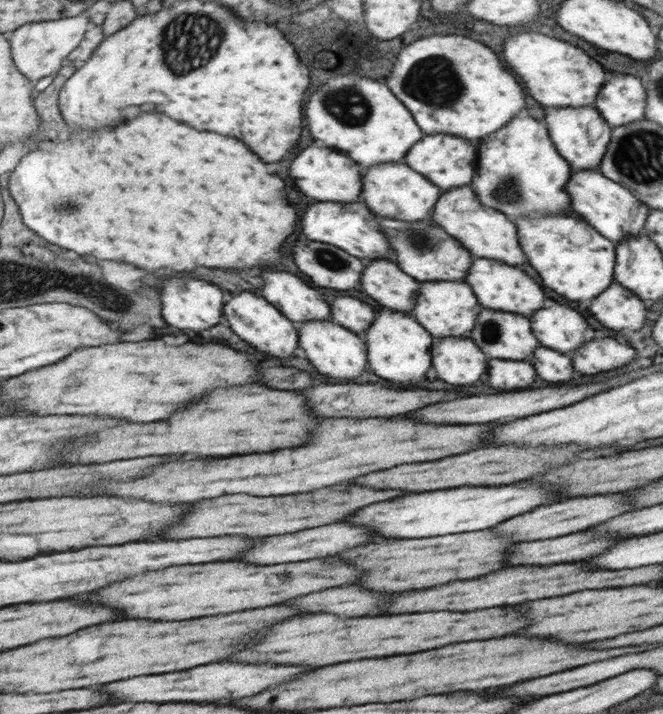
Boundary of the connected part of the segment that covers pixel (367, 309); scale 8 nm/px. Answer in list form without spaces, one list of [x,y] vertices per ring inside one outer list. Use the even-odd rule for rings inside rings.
[[[338,296],[332,302],[334,302],[334,318],[332,320],[342,322],[342,326],[349,328],[356,334],[364,334],[377,318],[372,306],[364,304],[358,298]]]

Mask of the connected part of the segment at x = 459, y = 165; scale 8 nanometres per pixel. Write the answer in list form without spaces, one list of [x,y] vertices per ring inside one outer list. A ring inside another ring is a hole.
[[[436,134],[436,136],[424,136],[418,141],[418,146],[410,149],[406,162],[410,162],[418,174],[425,175],[433,182],[438,182],[442,190],[452,190],[464,184],[471,184],[476,170],[477,148],[472,146],[470,140],[465,138],[456,138],[456,136],[446,136],[446,134]]]

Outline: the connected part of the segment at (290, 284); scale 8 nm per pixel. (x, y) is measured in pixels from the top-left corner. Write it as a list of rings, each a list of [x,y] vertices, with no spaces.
[[[266,270],[262,274],[262,280],[262,296],[270,298],[270,302],[274,302],[274,306],[278,306],[278,310],[282,310],[282,314],[286,314],[286,318],[292,322],[330,318],[330,304],[302,278],[288,272]]]

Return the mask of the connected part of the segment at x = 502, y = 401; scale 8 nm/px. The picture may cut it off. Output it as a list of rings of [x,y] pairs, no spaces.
[[[582,384],[572,386],[556,386],[556,388],[536,388],[536,390],[520,390],[520,392],[504,392],[494,396],[470,396],[462,400],[452,402],[440,402],[438,406],[426,406],[426,410],[414,410],[412,414],[406,414],[408,418],[418,418],[422,422],[438,422],[438,424],[488,424],[502,418],[524,418],[540,412],[548,412],[554,408],[570,406],[574,402],[580,402],[582,398]]]

